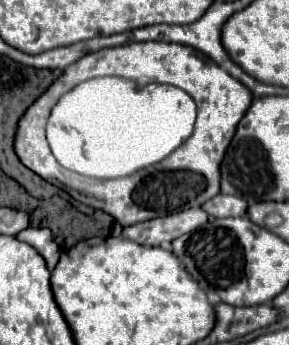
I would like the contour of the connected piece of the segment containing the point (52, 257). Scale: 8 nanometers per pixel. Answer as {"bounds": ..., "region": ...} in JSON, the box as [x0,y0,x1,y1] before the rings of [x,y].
{"bounds":[16,227,60,271],"region":[[[28,227],[28,229],[22,229],[22,231],[16,235],[16,239],[32,245],[32,247],[44,257],[48,271],[54,269],[54,265],[58,263],[58,257],[60,257],[60,249],[58,249],[58,245],[56,245],[54,239],[52,239],[50,229],[46,229],[46,227],[44,227],[44,229]]]}

